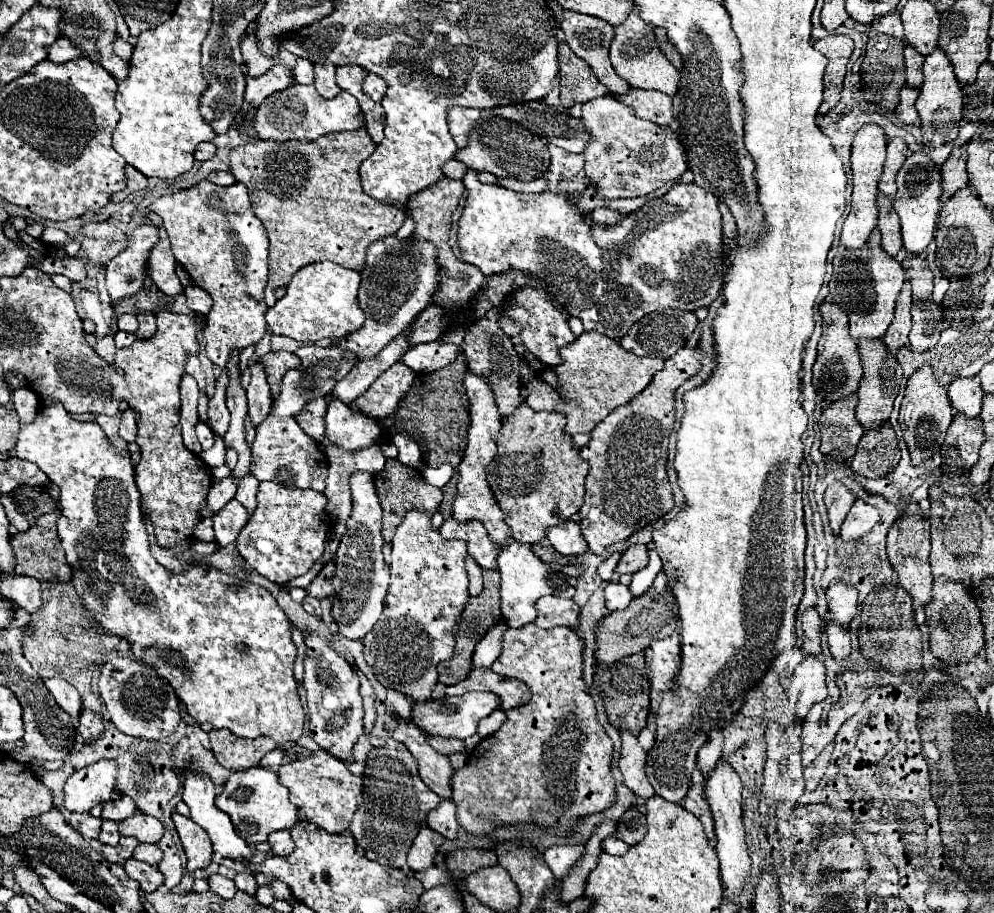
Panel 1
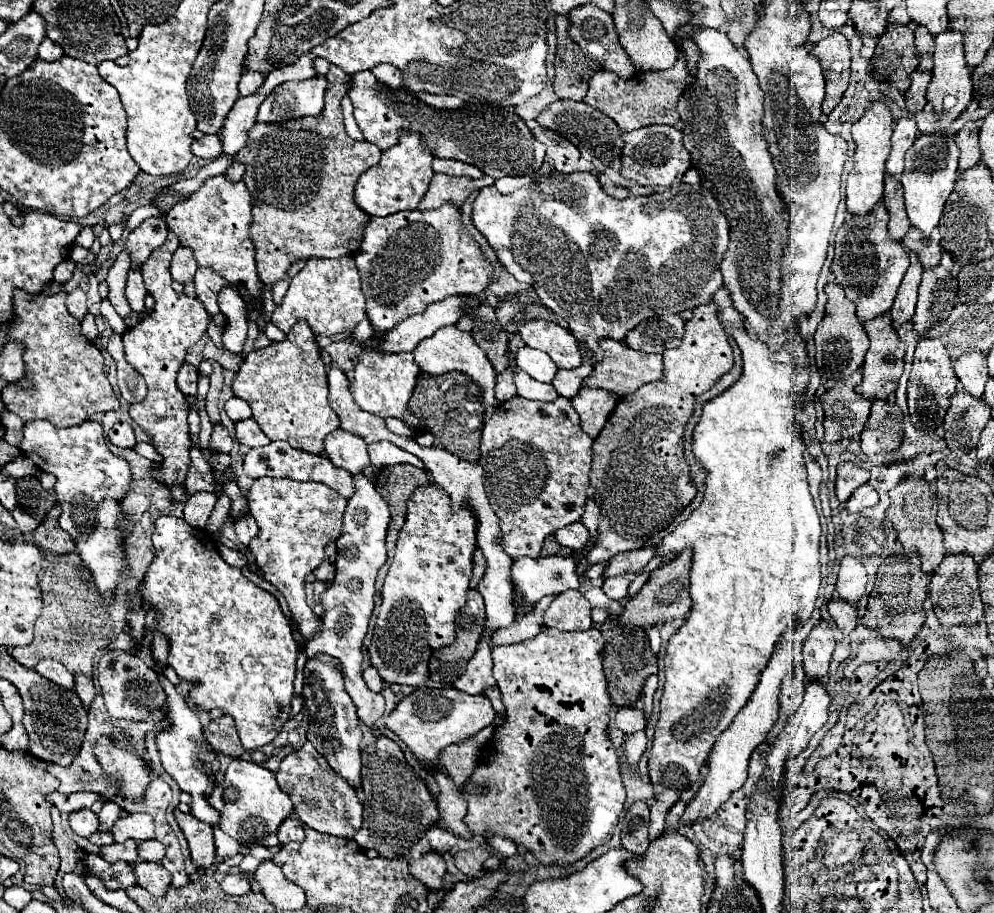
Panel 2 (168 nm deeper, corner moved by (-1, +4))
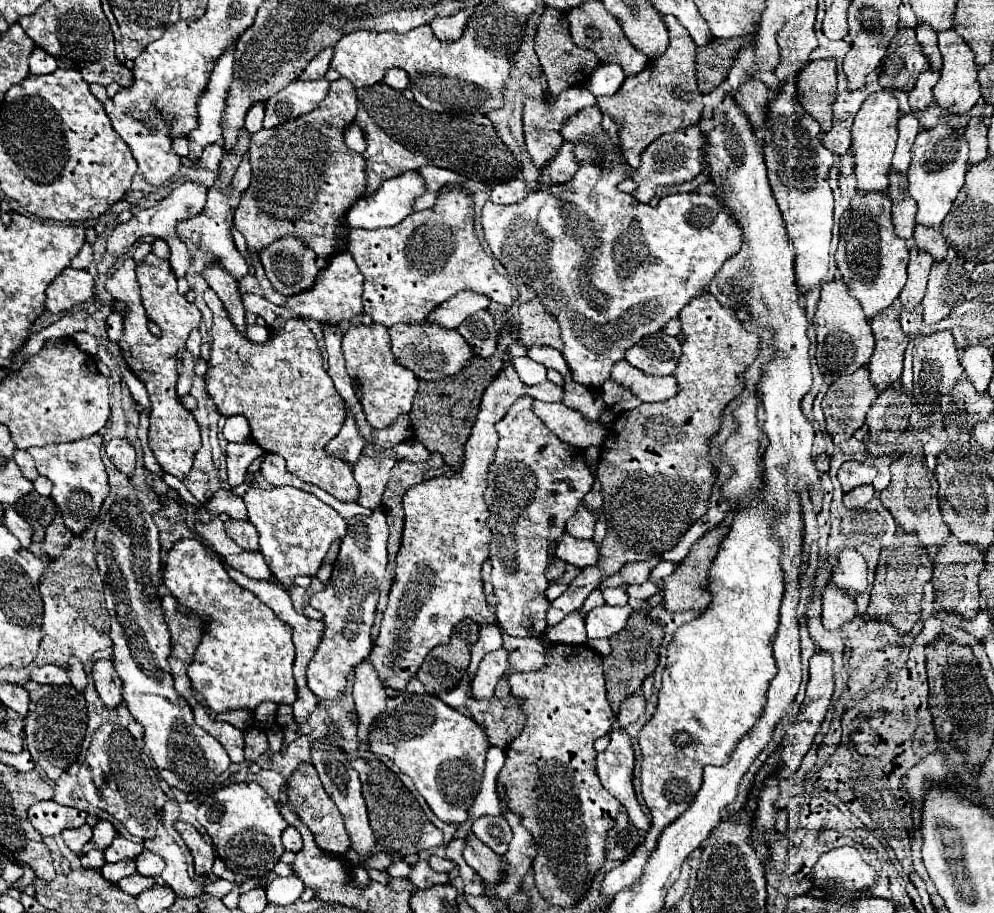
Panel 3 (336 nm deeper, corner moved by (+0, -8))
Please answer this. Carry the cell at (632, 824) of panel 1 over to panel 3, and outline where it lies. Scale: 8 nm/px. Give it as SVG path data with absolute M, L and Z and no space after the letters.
M621 811L615 827L609 831L605 857L615 859L615 861L625 861L633 855L633 851L639 847L639 843L641 843L641 833L637 833L637 829L633 829L633 825L629 825L629 815L625 811Z

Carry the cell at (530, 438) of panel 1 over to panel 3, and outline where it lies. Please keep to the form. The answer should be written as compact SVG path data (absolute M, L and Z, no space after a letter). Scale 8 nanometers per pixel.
M523 395L517 399L517 403L511 405L507 415L495 425L499 443L495 451L495 461L489 467L487 477L487 491L485 491L485 503L489 509L487 525L491 529L491 583L493 593L497 597L497 619L499 625L505 629L511 637L539 637L547 629L545 613L549 609L549 601L545 599L543 591L547 589L549 581L545 579L545 567L547 567L547 549L553 541L557 541L565 533L565 521L573 517L577 511L577 505L583 501L583 497L591 491L593 485L593 473L589 471L583 449L575 449L573 445L565 445L533 411L531 411L531 397Z

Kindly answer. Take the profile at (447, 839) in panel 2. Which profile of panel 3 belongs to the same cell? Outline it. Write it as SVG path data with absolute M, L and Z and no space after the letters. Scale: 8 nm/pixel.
M437 855L429 857L429 865L431 865L433 871L439 871L439 873L451 873L453 871L453 863L449 859L443 859L443 857L437 857Z

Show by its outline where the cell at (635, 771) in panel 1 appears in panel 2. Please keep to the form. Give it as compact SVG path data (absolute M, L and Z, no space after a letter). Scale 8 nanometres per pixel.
M620 707L614 719L616 719L616 727L628 735L646 727L646 715L638 707Z

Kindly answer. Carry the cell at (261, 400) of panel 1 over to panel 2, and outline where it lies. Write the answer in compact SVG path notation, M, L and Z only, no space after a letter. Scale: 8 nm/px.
M238 421L236 425L236 439L240 445L246 445L246 447L262 447L262 445L268 445L270 439L262 433L262 429L258 429L256 421Z

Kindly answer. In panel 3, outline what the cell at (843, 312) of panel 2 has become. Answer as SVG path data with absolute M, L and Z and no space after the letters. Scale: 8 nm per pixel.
M841 279L825 283L821 289L821 299L817 305L817 311L813 315L813 325L817 331L817 365L823 375L853 375L859 367L869 363L869 357L873 353L873 333L869 327L869 321L865 319L865 313L843 285Z

